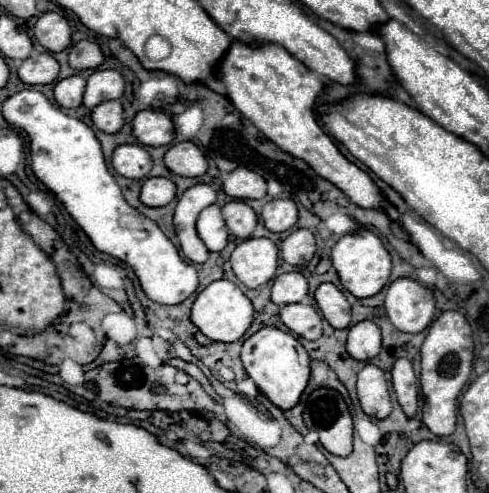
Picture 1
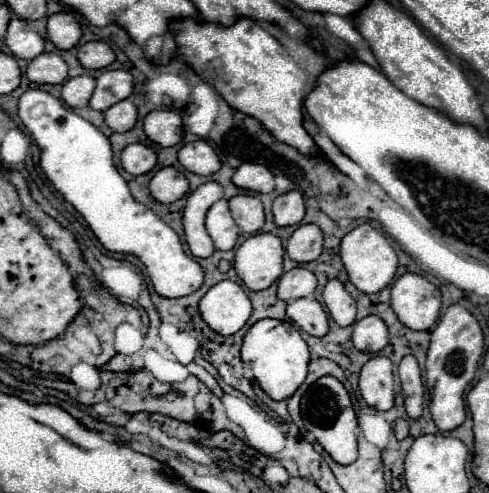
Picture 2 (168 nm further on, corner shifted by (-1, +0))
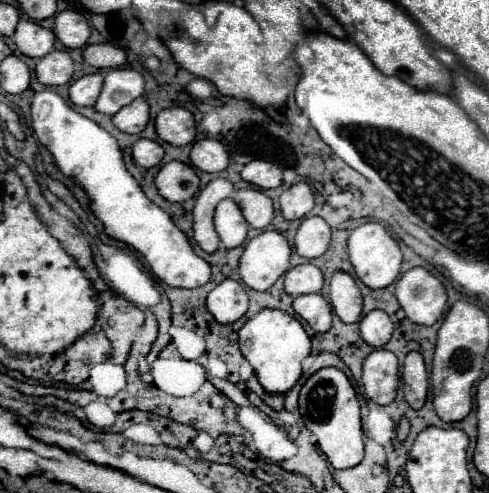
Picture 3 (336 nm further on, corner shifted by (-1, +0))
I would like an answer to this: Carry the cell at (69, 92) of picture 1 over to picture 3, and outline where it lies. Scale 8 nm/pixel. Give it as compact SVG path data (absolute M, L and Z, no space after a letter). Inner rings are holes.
M99 73L85 75L85 77L77 79L69 87L71 103L75 103L75 105L93 105L97 101L97 97L99 97L101 85L103 85L103 77Z

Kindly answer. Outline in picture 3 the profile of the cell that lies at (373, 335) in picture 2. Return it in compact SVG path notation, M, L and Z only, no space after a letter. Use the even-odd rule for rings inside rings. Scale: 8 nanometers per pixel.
M371 311L359 321L359 331L367 345L381 349L391 339L393 323L385 311Z

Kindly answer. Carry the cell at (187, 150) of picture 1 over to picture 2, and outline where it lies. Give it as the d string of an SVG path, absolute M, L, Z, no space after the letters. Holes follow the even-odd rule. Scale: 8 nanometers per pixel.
M203 139L183 145L179 151L179 163L187 171L197 173L197 175L211 175L211 173L219 171L219 167L221 167L221 161L219 161L215 149Z

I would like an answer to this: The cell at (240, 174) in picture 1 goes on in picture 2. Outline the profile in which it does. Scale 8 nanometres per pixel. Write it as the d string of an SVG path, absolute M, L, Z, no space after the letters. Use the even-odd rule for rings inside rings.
M243 163L233 175L233 183L255 193L271 193L275 189L273 173L265 165L257 163Z

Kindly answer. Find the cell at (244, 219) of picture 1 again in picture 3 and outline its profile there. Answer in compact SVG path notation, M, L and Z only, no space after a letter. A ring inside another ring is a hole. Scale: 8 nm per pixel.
M237 189L231 199L239 205L245 221L253 229L265 229L273 219L273 201L259 189Z

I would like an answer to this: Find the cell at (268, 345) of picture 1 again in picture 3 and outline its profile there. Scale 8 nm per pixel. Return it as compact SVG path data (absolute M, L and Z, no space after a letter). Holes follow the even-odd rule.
M263 309L251 317L239 329L239 347L243 357L253 367L259 383L269 393L287 393L299 381L301 363L311 353L311 341L303 325L279 309Z

